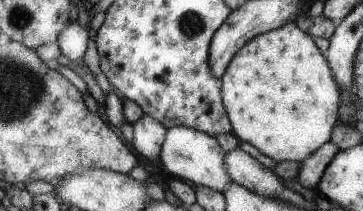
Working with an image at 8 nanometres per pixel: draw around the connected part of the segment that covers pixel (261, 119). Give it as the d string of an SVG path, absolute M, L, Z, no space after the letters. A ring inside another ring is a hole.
M294 21L281 26L281 28L260 34L239 50L230 62L230 68L227 69L223 78L220 79L221 82L223 82L223 86L221 86L221 100L223 100L223 104L225 104L227 116L229 116L229 120L231 120L231 126L234 126L234 133L240 138L241 142L248 142L257 148L262 154L270 157L275 162L294 160L301 164L318 148L321 148L321 146L326 145L332 140L335 125L341 120L340 108L342 105L342 96L340 86L336 81L334 71L332 70L326 55L326 52L321 52L321 50L319 50L319 46L315 44L315 40L311 38L311 35L303 32Z

